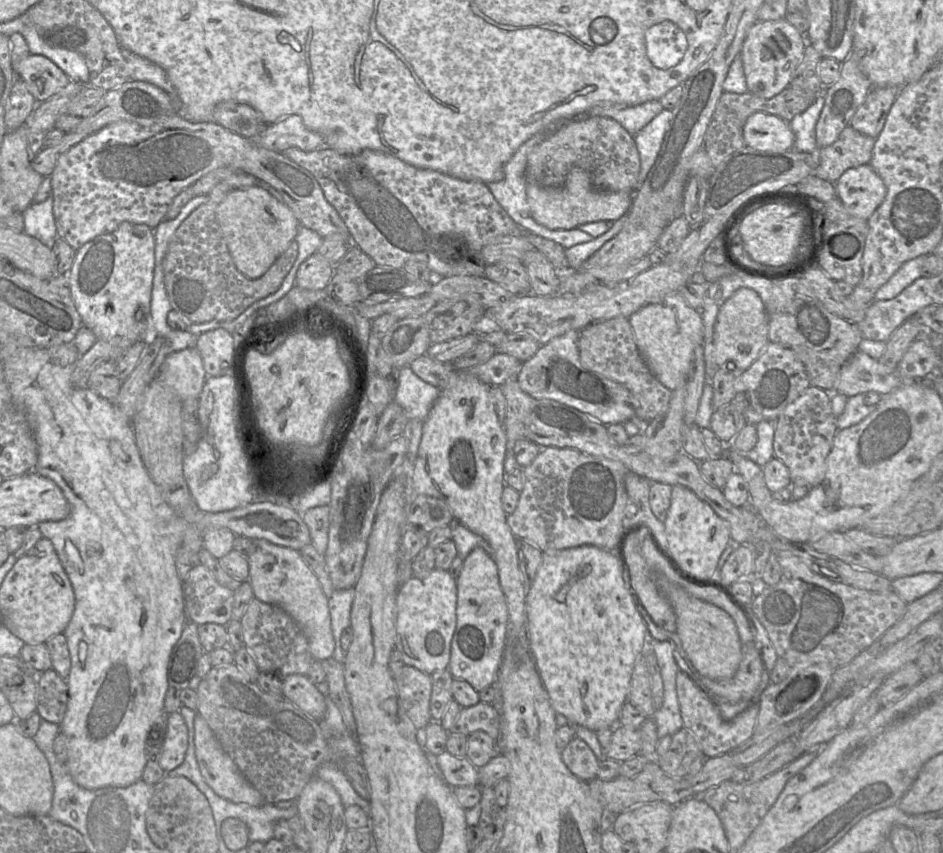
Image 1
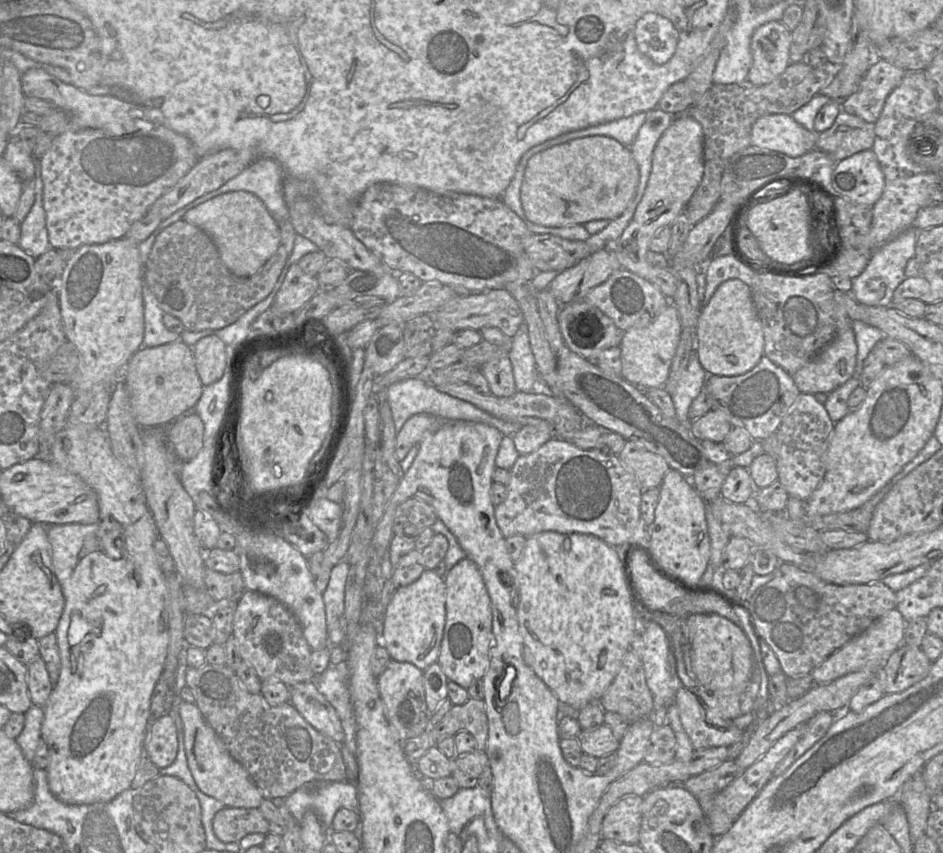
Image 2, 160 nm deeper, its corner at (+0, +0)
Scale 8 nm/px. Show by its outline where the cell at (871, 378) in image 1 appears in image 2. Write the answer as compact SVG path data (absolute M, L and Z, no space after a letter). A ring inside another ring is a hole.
M852 328L840 330L792 379L800 393L829 394L855 375L857 344Z

